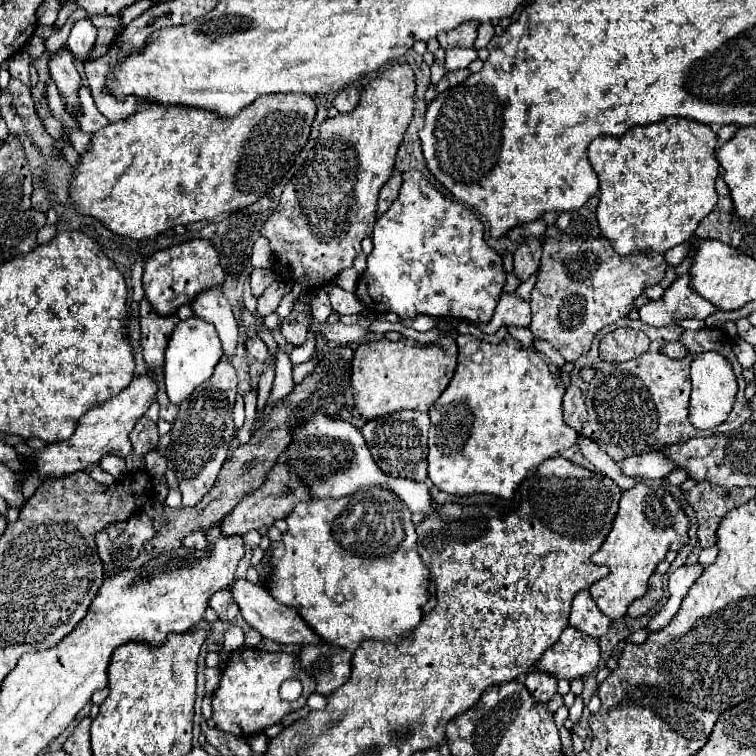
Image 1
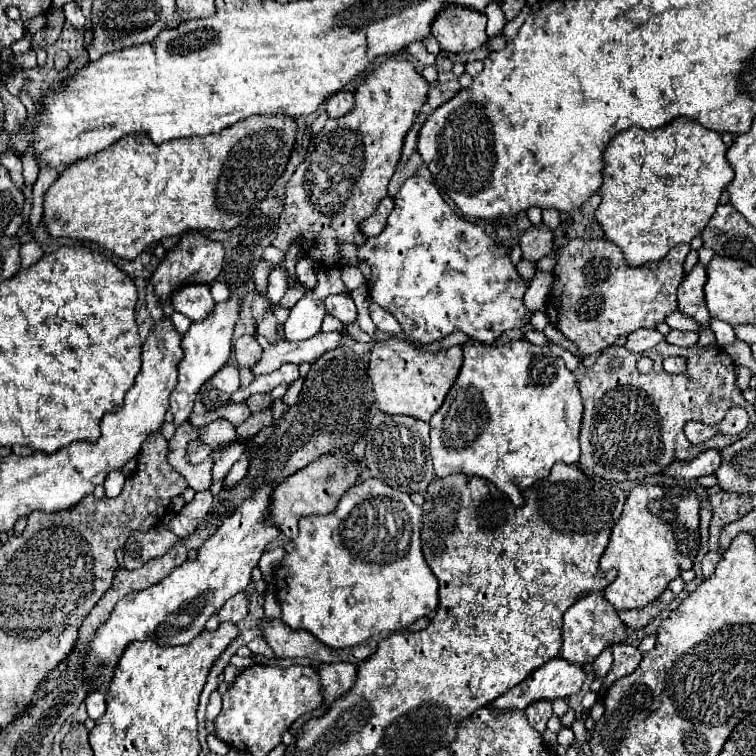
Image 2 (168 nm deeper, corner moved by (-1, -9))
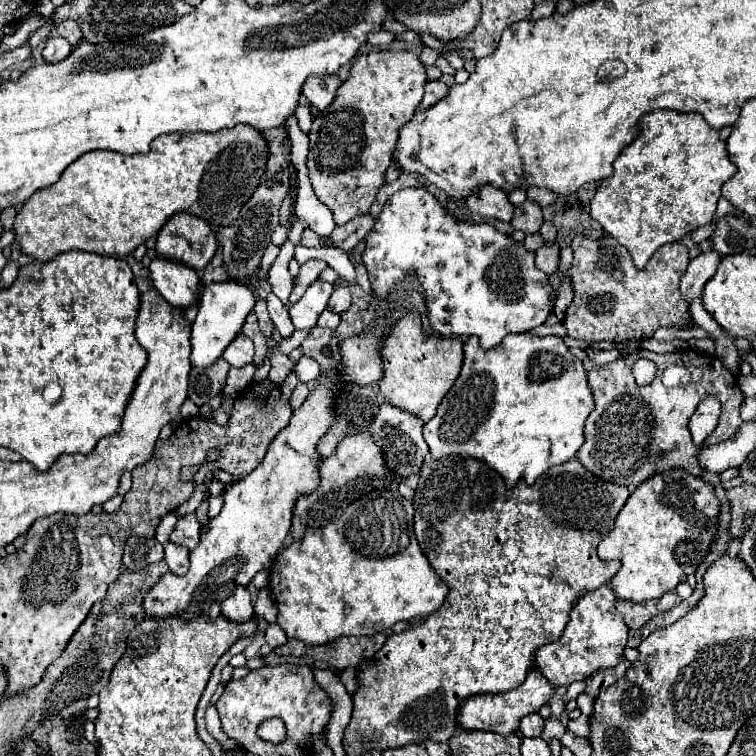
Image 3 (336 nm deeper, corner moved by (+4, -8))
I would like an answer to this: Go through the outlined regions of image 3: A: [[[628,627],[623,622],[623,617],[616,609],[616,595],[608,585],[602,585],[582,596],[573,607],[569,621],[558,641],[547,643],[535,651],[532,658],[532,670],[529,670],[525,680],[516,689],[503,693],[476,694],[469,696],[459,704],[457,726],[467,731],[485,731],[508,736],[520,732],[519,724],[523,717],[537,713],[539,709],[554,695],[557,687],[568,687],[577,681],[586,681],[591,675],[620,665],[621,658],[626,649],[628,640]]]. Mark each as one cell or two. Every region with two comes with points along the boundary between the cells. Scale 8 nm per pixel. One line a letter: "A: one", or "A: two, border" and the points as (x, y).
A: two, border (532, 670), (535, 669), (556, 687)

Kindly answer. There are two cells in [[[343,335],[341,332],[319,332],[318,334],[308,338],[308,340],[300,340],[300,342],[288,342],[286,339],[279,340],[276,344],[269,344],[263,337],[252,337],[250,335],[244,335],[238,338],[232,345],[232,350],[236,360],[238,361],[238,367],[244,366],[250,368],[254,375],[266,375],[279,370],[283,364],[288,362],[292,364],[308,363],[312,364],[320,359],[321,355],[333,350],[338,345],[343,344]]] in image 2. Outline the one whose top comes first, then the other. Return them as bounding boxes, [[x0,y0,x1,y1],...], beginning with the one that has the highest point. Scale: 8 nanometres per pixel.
[[251,331,343,375],[232,335,263,368]]

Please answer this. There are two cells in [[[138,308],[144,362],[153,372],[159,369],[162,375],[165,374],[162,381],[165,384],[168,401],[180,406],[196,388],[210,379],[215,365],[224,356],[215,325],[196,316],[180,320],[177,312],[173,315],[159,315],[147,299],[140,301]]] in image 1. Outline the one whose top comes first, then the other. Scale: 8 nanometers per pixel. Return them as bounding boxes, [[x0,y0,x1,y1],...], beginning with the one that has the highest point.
[[138,299,179,372],[162,316,223,406]]

